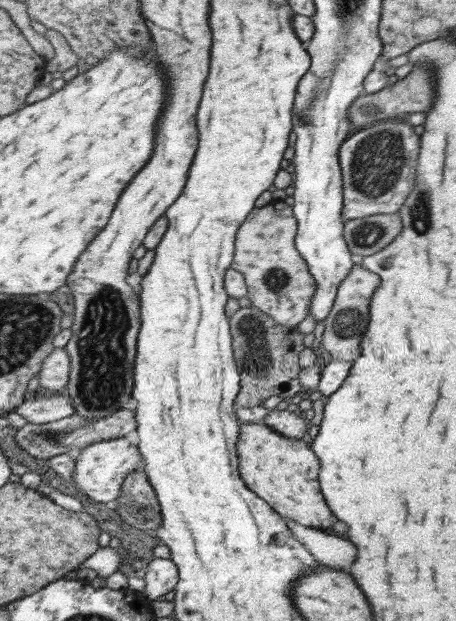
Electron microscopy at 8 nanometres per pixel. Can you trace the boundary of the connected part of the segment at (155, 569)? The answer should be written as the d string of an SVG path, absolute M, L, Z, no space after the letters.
M154 558L148 564L145 580L144 593L153 603L160 595L175 591L179 582L179 568L171 559Z

